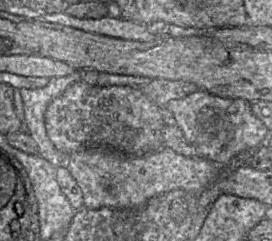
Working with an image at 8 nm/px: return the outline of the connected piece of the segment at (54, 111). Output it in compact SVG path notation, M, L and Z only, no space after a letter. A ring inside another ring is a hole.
M81 79L69 86L62 95L49 104L45 113L45 127L55 148L68 155L82 149L93 148L114 151L127 156L144 156L164 147L163 129L166 124L163 110L164 108L147 98L139 88L92 86Z

